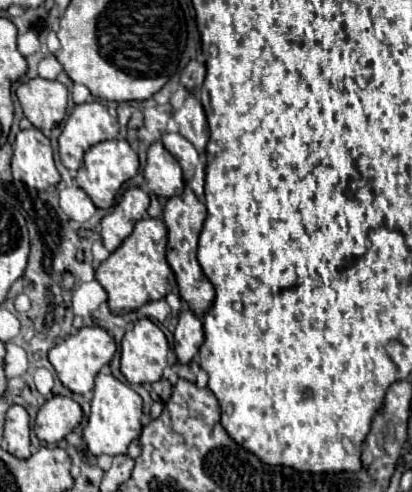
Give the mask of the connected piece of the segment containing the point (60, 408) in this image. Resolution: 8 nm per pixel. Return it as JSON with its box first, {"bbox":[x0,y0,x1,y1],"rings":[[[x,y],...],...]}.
{"bbox":[35,395,83,443],"rings":[[[55,395],[45,401],[35,419],[35,435],[45,443],[59,443],[83,419],[81,405],[69,397]]]}

